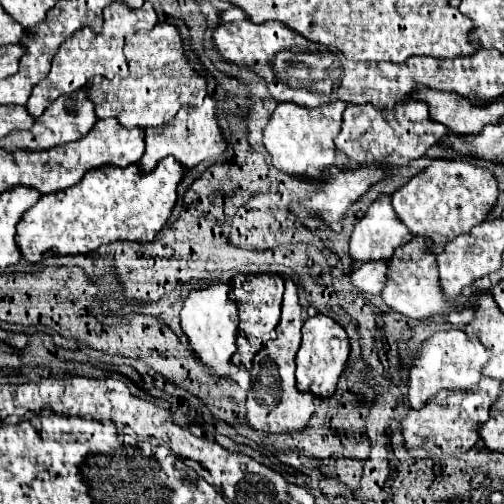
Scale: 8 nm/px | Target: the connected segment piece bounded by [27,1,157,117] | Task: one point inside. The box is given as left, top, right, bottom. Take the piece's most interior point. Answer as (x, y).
(88, 53)

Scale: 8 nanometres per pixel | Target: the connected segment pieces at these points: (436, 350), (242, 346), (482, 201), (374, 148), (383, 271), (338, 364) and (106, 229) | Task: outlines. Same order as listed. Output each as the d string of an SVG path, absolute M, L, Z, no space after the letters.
M461 329L441 331L441 333L435 333L433 337L425 339L423 347L413 355L413 365L409 367L409 403L411 403L411 407L413 409L423 407L429 397L433 397L435 393L439 393L443 389L469 389L469 387L475 387L481 379L481 369L485 367L487 361L489 361L487 349L481 347L481 343L477 339L469 339Z
M239 273L233 277L233 301L239 309L239 333L237 333L237 351L231 357L235 365L245 363L251 367L255 353L273 337L273 331L279 323L281 301L283 301L283 277L277 273Z
M433 159L425 171L413 175L393 193L393 207L399 219L413 229L415 237L431 237L435 243L433 251L441 253L441 245L469 233L475 225L487 219L497 195L497 179L491 171L465 159Z
M423 101L401 105L397 111L377 111L375 107L349 105L343 113L341 133L335 139L339 151L357 163L387 163L407 165L411 159L421 157L431 145L435 145L449 129L437 121L431 121L429 107Z
M367 261L361 263L353 273L351 273L351 281L357 289L371 293L371 295L379 295L385 287L387 279L387 261Z
M323 313L309 317L303 325L301 347L295 357L299 391L313 391L317 397L329 397L331 393L335 393L335 385L347 365L347 359L349 359L349 337L345 329Z
M173 156L161 159L159 165L149 173L141 171L139 165L97 167L89 171L77 185L65 191L43 195L37 205L23 213L17 225L17 243L21 247L21 253L29 263L41 263L47 255L87 255L89 251L95 251L97 247L113 241L153 241L157 233L165 227L177 203L177 187L183 181L183 175L185 167Z

